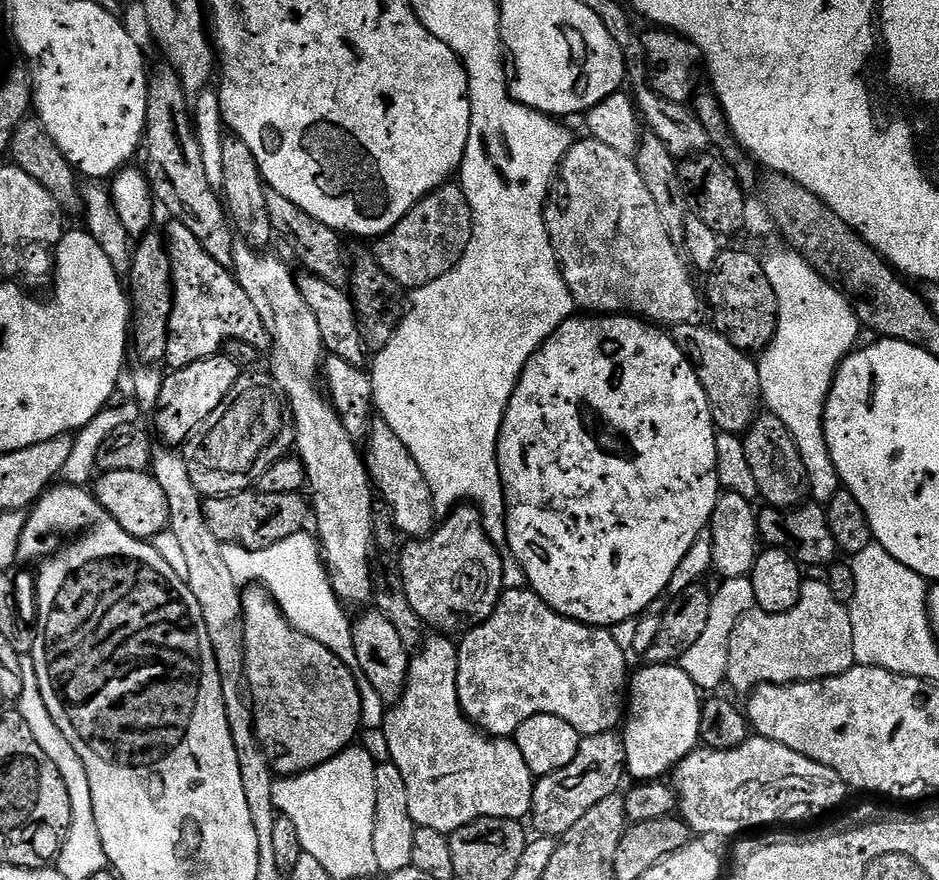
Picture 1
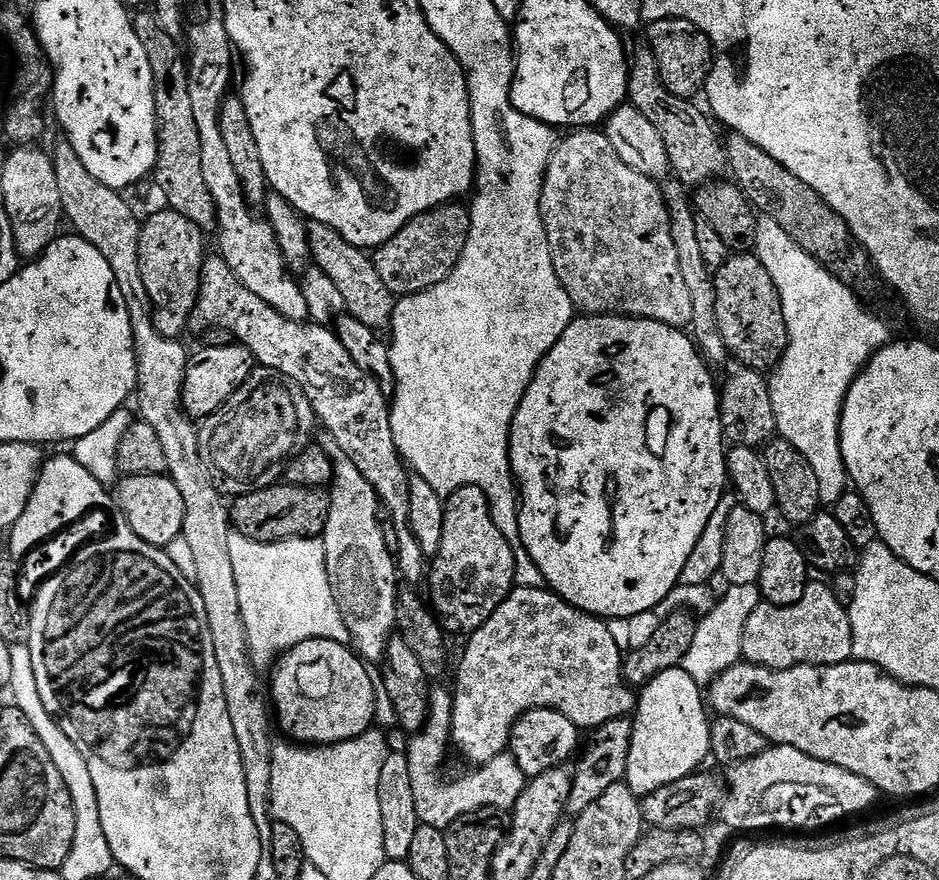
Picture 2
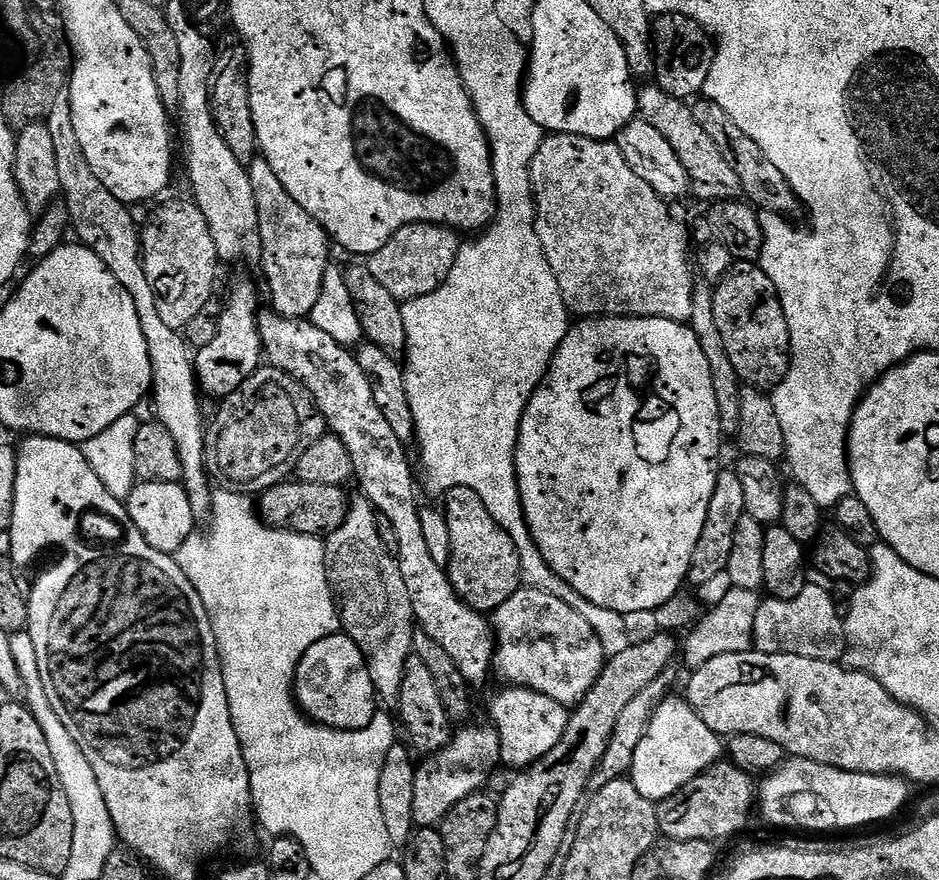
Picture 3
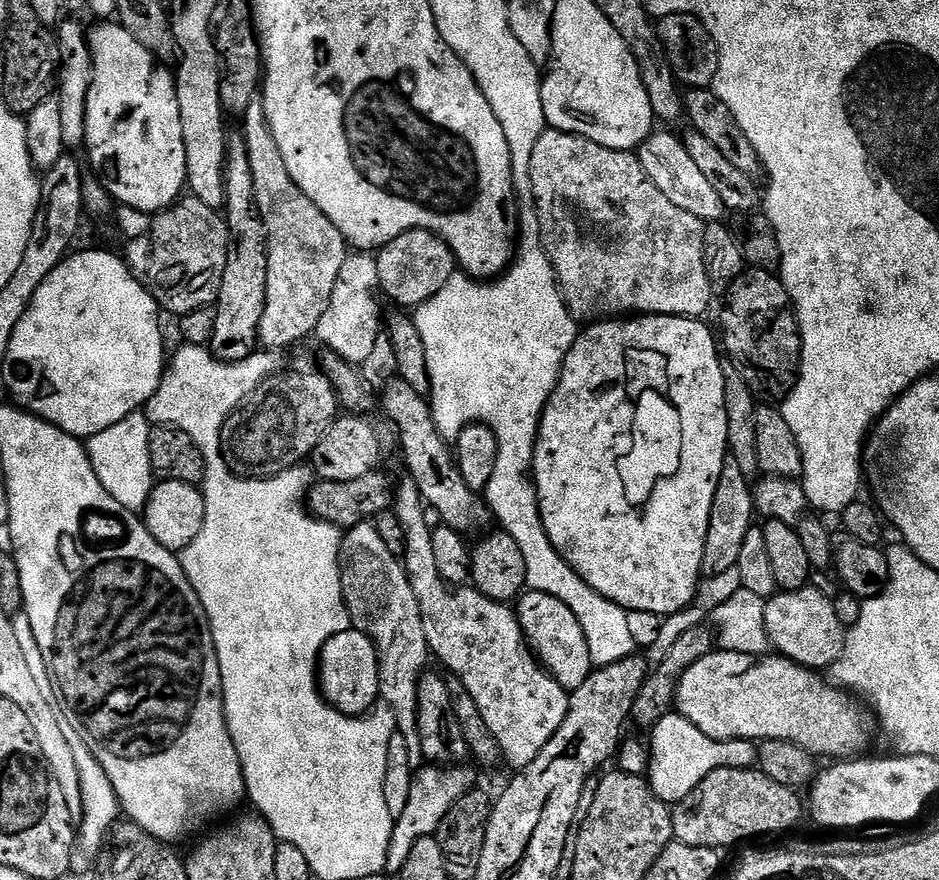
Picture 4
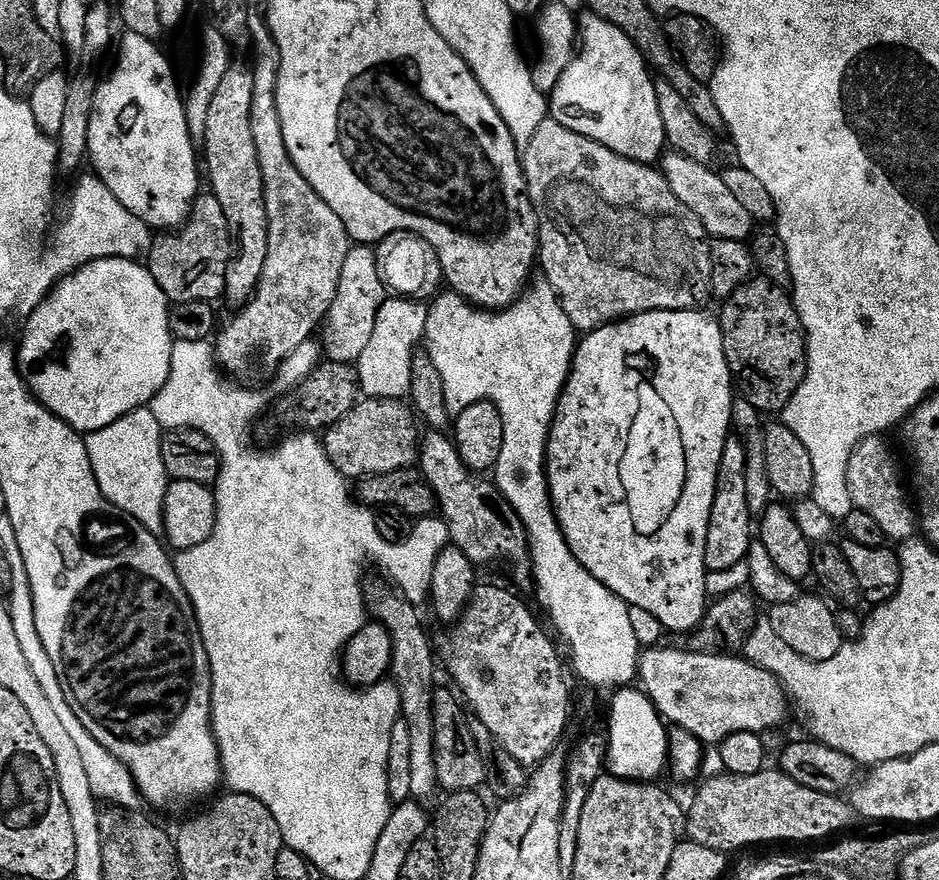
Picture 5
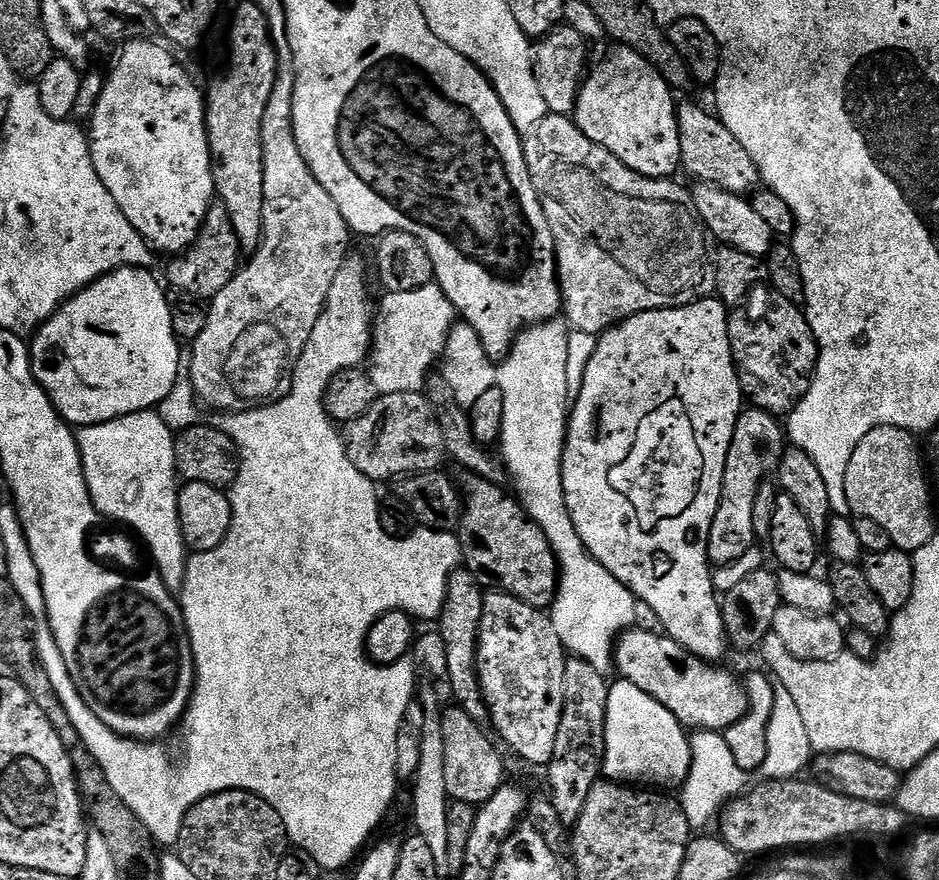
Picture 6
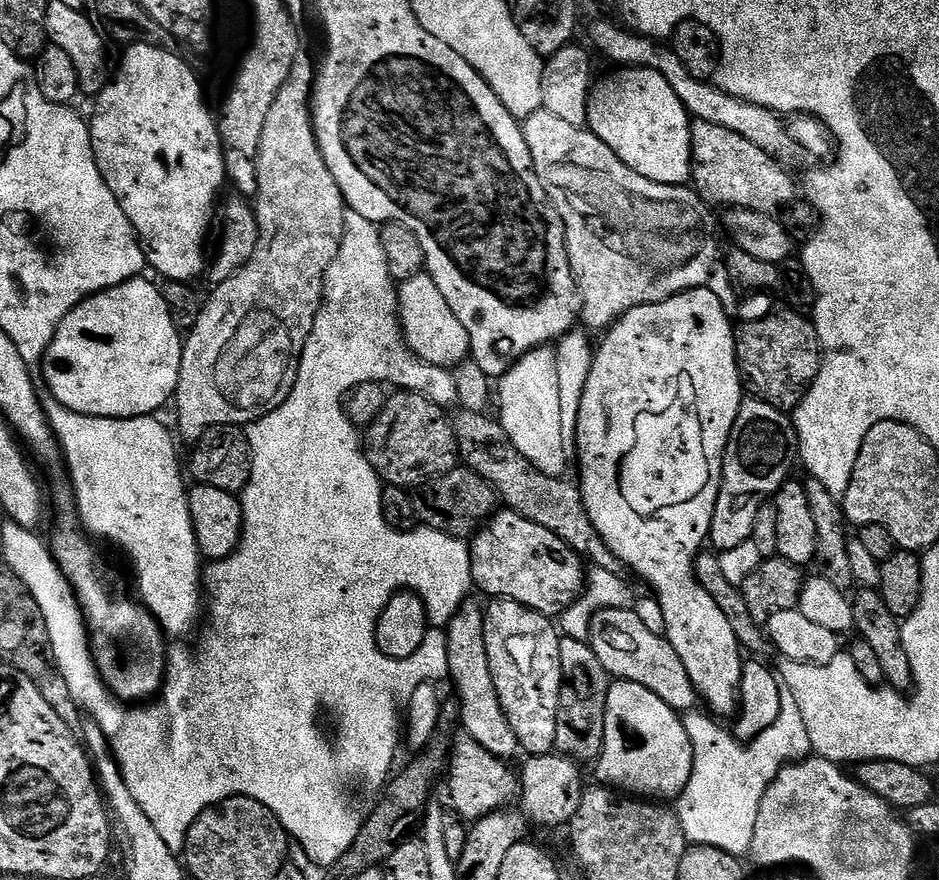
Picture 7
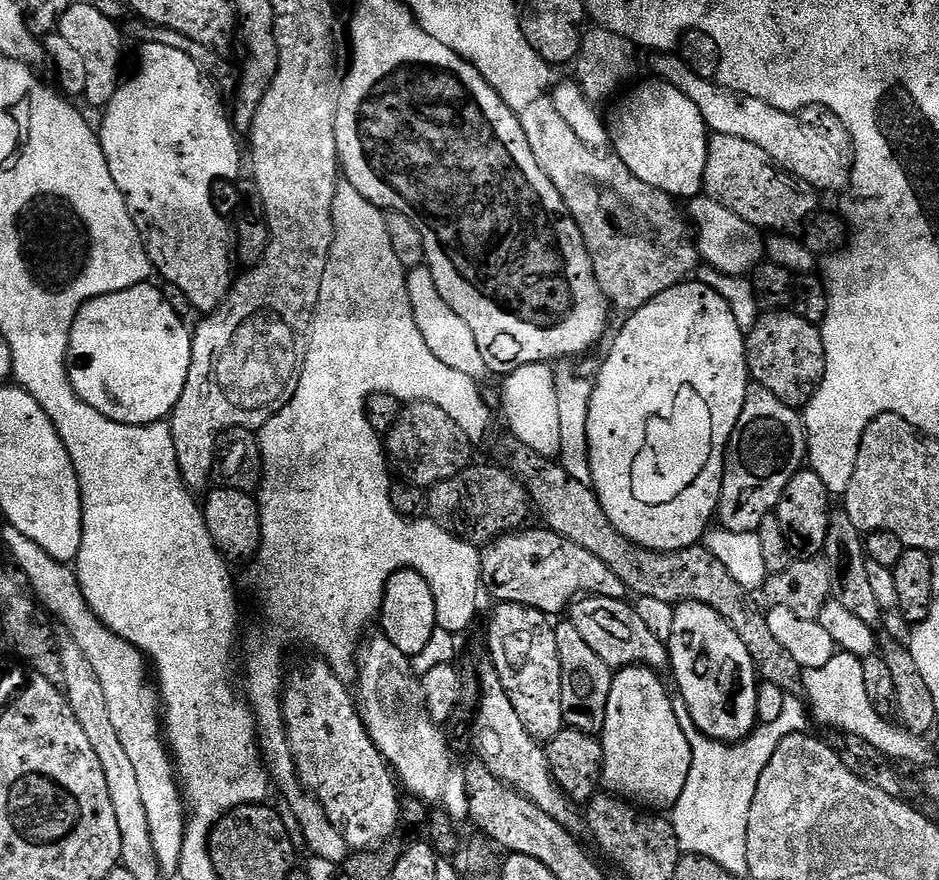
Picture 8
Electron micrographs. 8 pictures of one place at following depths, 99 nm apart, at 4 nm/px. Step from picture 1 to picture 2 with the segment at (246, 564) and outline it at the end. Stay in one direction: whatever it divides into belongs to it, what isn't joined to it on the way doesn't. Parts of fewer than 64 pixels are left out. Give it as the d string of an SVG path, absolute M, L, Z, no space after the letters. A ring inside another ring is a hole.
M232 534L228 537L228 549L234 568L234 582L238 584L238 606L253 668L271 669L281 654L307 640L349 643L346 622L342 622L342 614L326 574L323 539L263 544Z

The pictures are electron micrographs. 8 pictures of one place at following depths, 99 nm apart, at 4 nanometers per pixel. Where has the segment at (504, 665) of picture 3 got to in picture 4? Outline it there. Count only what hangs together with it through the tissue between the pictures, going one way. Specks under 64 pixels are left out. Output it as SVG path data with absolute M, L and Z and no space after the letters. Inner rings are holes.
M528 590L515 601L514 611L529 648L535 652L536 659L545 670L563 688L571 690L582 686L582 682L586 682L588 675L593 672L594 665L590 658L590 646L586 646L586 634L582 634L582 626L578 626L574 610L570 610L566 602L550 598L550 594Z

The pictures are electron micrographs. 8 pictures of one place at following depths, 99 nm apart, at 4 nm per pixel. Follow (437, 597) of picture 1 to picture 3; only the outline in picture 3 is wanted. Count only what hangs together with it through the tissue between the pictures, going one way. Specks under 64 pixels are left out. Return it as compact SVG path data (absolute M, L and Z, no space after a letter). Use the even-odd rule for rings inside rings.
M466 486L452 487L444 494L445 516L450 533L451 562L447 573L456 595L472 609L490 614L523 585L521 555L506 530L494 522L478 492Z

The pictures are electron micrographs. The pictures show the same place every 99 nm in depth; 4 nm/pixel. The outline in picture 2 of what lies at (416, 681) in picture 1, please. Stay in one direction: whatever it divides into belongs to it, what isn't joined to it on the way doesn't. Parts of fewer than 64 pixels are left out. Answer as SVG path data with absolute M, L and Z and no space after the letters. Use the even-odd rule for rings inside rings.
M431 689L428 698L428 723L411 737L406 747L410 764L410 783L414 785L414 806L421 824L448 829L456 820L471 816L483 808L510 810L524 793L526 778L518 762L510 754L494 758L490 762L473 767L472 772L457 780L444 780L444 759L452 744L452 692L449 689Z

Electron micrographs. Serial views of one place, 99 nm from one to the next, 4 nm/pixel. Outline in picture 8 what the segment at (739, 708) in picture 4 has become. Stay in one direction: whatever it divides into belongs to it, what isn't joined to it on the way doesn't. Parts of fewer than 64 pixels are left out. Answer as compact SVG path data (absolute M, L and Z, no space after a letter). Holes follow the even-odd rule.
M585 596L571 605L570 621L577 627L578 633L582 634L583 641L613 670L633 666L653 670L669 667L667 643L650 634L631 603L605 596Z

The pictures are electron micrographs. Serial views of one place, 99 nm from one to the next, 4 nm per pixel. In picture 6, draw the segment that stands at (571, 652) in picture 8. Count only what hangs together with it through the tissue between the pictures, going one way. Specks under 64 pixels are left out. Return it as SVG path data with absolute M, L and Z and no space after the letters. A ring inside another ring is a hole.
M576 657L567 659L566 673L563 674L563 710L562 719L558 726L557 741L554 744L554 758L546 766L548 772L548 793L553 806L558 813L560 822L567 827L575 827L581 816L582 807L586 804L590 790L599 783L603 773L603 759L605 754L605 707L608 705L609 683L603 673L595 670L594 666Z

